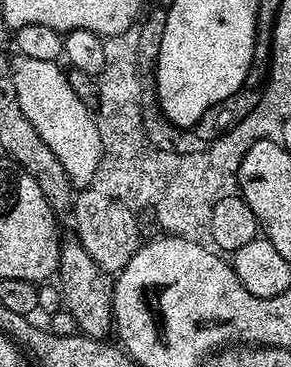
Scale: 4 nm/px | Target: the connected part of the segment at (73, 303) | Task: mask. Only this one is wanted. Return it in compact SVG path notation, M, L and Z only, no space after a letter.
M66 238L60 243L61 253L58 260L58 285L62 290L63 306L70 313L75 323L75 328L87 337L103 340L107 338L113 330L114 319L114 282L113 276L104 272L103 268L86 251L77 238Z

